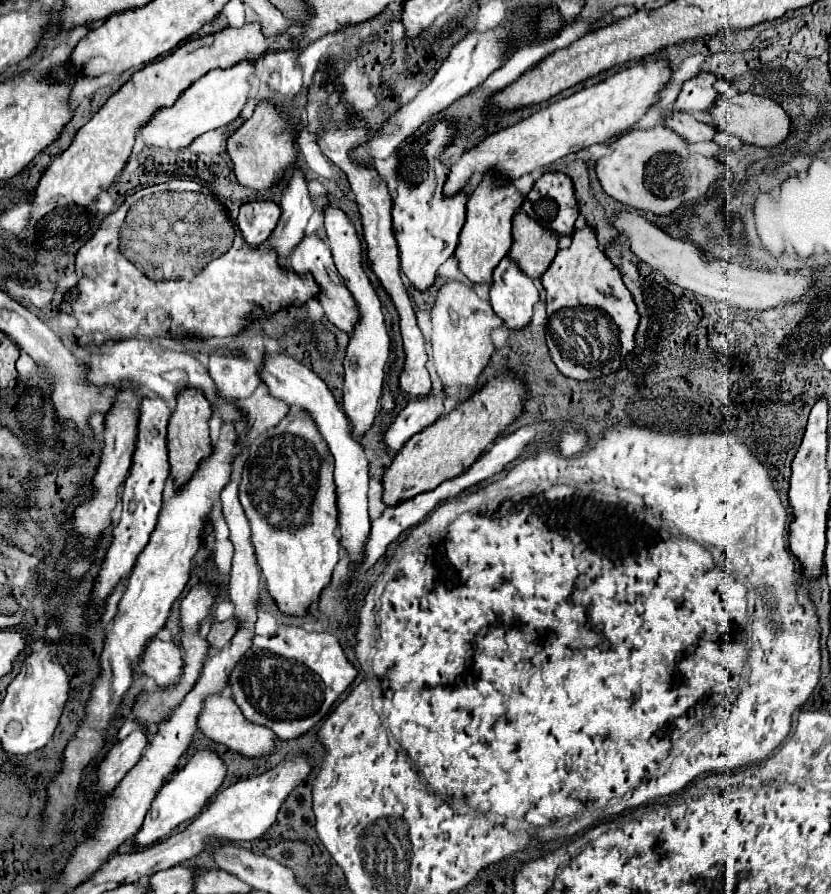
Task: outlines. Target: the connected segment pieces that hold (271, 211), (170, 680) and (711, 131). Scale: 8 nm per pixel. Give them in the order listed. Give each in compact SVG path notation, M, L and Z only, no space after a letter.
M253 200L241 204L237 224L245 242L249 246L263 244L273 232L279 216L281 216L281 208L277 202L271 200Z
M157 636L149 640L137 664L147 676L155 678L157 686L175 684L183 672L183 658L173 642L163 642Z
M673 112L671 118L665 120L665 126L681 134L687 142L711 142L717 134L717 128L713 124L697 122L691 114L685 112Z

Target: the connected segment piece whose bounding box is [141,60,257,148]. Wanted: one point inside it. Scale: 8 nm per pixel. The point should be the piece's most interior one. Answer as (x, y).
(217, 98)

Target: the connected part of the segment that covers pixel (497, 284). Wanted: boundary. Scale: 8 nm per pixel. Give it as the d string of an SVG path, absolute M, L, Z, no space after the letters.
M505 256L495 268L491 284L491 306L505 322L505 328L527 326L537 300L539 294L533 280L521 272L515 260Z

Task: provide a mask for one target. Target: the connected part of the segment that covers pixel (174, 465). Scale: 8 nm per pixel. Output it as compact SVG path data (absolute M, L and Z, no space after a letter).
M185 388L177 394L177 406L169 418L169 434L167 434L167 448L169 448L169 464L171 476L175 478L175 490L187 484L193 472L199 468L199 462L211 456L211 438L209 438L209 418L213 414L211 402L205 394L197 388Z

